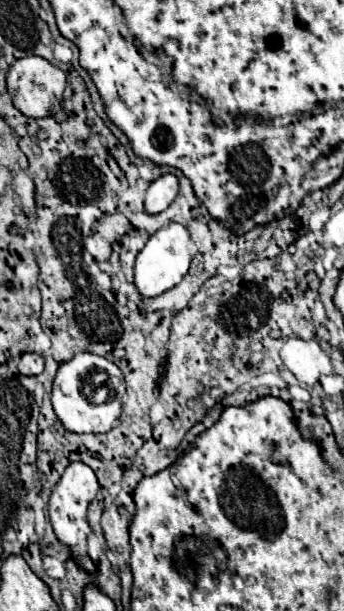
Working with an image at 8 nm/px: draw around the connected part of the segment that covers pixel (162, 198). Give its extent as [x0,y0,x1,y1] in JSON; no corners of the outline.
[145,174,179,214]

